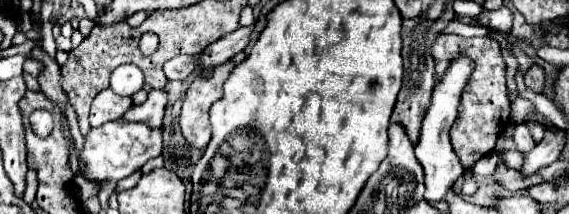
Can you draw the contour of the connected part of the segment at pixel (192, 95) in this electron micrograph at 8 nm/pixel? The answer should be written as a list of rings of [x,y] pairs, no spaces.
[[[223,63],[213,69],[211,77],[197,75],[191,87],[187,89],[187,97],[181,107],[181,131],[185,139],[197,147],[205,149],[211,139],[211,123],[209,123],[209,107],[223,95],[223,83],[227,81],[231,69],[235,65]]]

